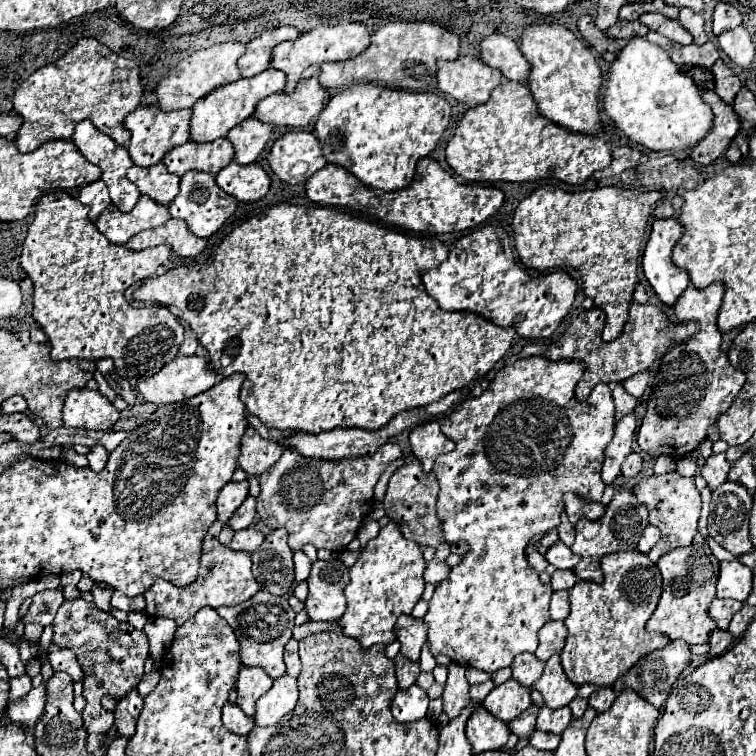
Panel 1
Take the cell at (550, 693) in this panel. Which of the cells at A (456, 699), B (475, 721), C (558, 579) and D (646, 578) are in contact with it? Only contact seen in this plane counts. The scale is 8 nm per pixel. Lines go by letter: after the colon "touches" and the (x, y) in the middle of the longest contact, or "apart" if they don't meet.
A: apart
B: apart
C: apart
D: touches (565, 672)

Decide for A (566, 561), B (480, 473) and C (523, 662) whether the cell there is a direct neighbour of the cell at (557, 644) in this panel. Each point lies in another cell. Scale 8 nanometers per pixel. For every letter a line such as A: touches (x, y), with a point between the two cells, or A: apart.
A: apart
B: touches (538, 635)
C: touches (538, 658)

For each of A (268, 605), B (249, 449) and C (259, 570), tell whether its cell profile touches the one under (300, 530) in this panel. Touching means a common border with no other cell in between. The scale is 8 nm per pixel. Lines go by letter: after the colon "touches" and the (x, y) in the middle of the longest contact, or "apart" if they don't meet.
A: apart
B: touches (272, 464)
C: touches (287, 537)

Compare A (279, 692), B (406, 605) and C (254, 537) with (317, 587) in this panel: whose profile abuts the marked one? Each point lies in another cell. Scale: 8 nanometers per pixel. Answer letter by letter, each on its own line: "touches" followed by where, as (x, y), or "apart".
A: apart
B: touches (345, 595)
C: apart

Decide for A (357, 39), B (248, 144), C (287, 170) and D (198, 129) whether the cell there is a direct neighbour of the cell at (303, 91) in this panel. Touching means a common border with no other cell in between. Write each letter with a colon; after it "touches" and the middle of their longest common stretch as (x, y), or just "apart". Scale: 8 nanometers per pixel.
A: touches (298, 80)
B: touches (263, 122)
C: touches (297, 128)
D: touches (264, 98)

